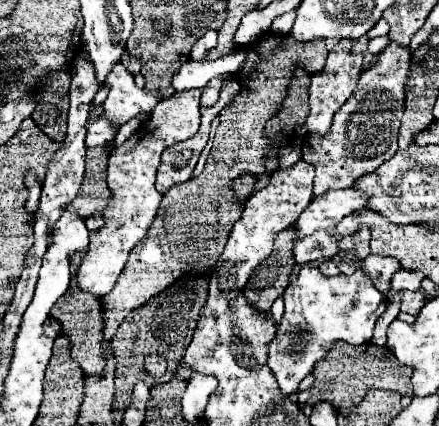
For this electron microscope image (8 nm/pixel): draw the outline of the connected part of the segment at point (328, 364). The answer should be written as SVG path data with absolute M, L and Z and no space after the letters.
M335 342L329 354L325 354L315 364L315 370L311 374L315 378L313 386L297 394L301 406L305 404L313 406L315 402L331 402L339 410L353 408L367 396L367 390L395 390L401 396L413 396L413 386L411 386L413 368L399 364L395 354L387 346L377 346L371 342L361 346Z

